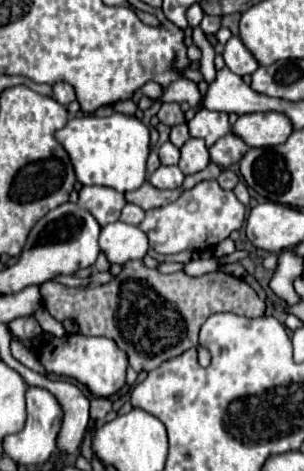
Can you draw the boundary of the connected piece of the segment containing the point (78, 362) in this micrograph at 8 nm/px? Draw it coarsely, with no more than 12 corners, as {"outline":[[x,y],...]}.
{"outline":[[54,337],[46,371],[72,377],[94,397],[126,383],[128,355],[108,337]]}

